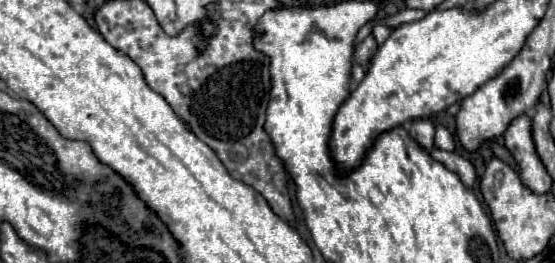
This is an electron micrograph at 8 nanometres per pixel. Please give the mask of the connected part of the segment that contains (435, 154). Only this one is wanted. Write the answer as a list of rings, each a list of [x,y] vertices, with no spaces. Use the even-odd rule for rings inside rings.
[[[432,150],[432,158],[436,158],[438,162],[442,162],[448,170],[456,172],[460,176],[460,180],[468,188],[474,186],[474,182],[476,182],[476,170],[474,170],[474,166],[466,158],[462,158],[456,152],[444,152],[444,150]]]

